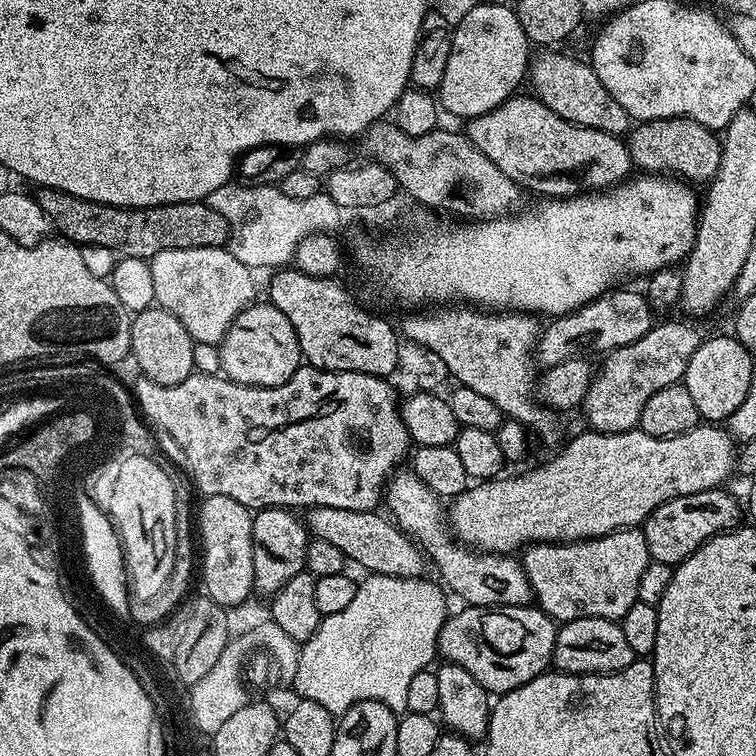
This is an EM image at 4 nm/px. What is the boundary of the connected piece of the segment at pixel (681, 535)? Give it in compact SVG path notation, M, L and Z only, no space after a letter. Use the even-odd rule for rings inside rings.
M711 488L698 494L675 496L670 502L654 509L642 525L649 557L675 566L690 558L690 554L694 554L694 550L698 550L710 538L735 529L741 523L742 504L724 491Z

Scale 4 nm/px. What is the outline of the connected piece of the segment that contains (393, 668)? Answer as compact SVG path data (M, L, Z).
M371 574L363 578L364 581L361 579L357 583L353 600L339 614L323 617L316 633L299 645L298 670L290 682L291 687L296 687L297 697L318 702L318 706L326 706L326 710L330 710L337 718L343 716L347 708L363 700L373 700L391 712L403 713L410 681L414 674L425 671L432 659L437 659L440 631L450 615L449 597L435 579Z

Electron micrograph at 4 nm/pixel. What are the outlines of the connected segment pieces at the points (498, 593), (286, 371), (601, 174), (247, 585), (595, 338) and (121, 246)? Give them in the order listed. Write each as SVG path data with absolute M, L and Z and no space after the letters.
M410 470L397 471L389 479L382 500L385 505L388 503L387 511L396 527L420 545L431 563L432 560L436 563L440 571L439 583L453 597L456 595L464 600L460 602L474 608L493 608L499 604L523 608L533 603L532 587L521 561L508 554L485 554L479 550L469 550L461 544L446 519L445 505L444 508L440 505L443 504L441 497L435 496L430 486L423 484Z
M253 302L243 308L238 318L234 318L230 330L226 330L218 347L220 372L228 379L246 386L259 388L282 386L282 382L289 380L302 367L294 326L290 326L282 310L267 302Z
M513 95L494 111L467 121L466 135L521 189L541 192L539 195L544 198L567 198L611 190L633 175L634 165L621 137L566 122L566 118L558 118L535 95L520 95Z
M204 496L198 504L198 544L204 547L204 588L207 599L232 610L254 589L254 558L252 557L253 513L234 498Z
M609 290L596 300L591 300L586 306L582 306L576 312L567 312L564 316L549 319L543 325L542 333L536 342L534 349L534 359L541 369L553 368L562 362L570 362L577 358L587 357L588 352L600 352L607 354L616 348L630 346L630 342L638 342L652 329L654 315L648 305L648 299L643 291L639 292L620 292L621 290Z
M40 188L34 197L63 239L77 246L89 244L92 248L109 248L112 252L120 252L116 254L121 257L151 261L152 256L162 254L162 250L222 248L228 242L226 218L199 200L153 208L119 208L113 204L78 198L57 188Z

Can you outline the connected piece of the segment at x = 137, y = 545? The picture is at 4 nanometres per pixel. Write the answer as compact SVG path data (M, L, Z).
M151 456L134 457L124 460L123 464L107 464L101 472L86 477L86 491L98 507L107 515L117 530L124 551L127 587L136 600L149 600L166 586L170 578L170 570L174 570L175 530L174 530L174 496L177 485L172 485L168 472Z

